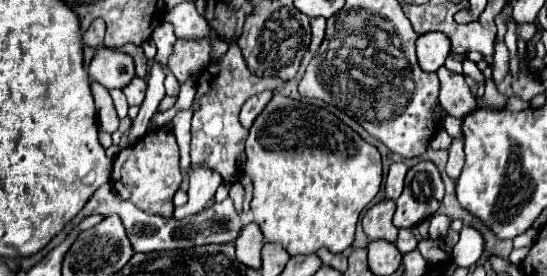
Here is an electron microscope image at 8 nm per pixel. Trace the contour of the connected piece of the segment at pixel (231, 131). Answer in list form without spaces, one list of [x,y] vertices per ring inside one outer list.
[[[230,46],[226,56],[220,62],[210,64],[198,78],[198,92],[194,102],[200,104],[200,110],[196,110],[192,118],[192,164],[206,164],[208,168],[220,172],[224,182],[238,182],[240,170],[236,166],[236,158],[244,150],[244,142],[248,138],[248,130],[238,122],[238,112],[250,96],[260,94],[262,90],[274,90],[282,84],[284,82],[278,78],[260,78],[252,74],[246,68],[240,48]]]

